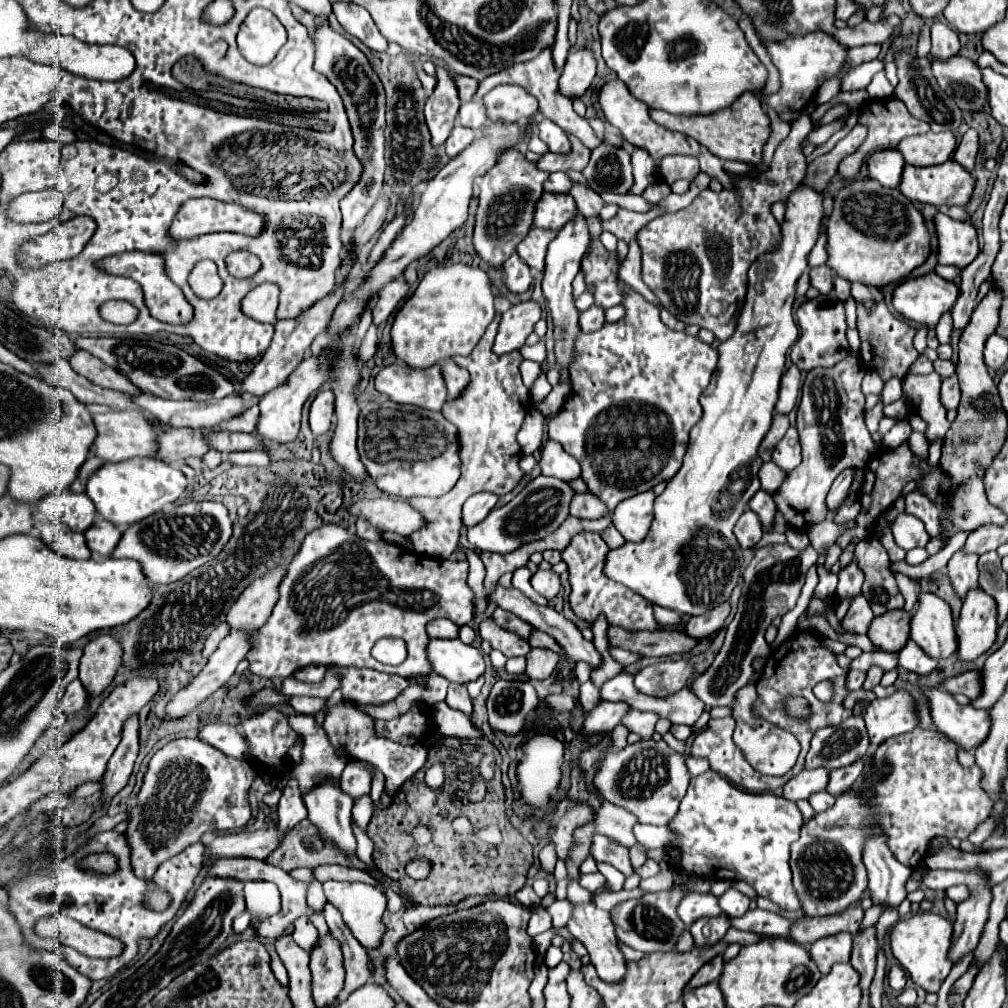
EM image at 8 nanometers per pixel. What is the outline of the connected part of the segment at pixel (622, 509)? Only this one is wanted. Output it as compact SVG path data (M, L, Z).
M646 491L640 495L634 495L630 499L624 499L614 509L614 525L622 533L626 541L642 541L650 529L652 523L652 503L654 503L654 493Z

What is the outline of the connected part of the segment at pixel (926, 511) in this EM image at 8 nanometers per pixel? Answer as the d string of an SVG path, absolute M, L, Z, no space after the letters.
M914 491L906 495L906 513L918 517L924 525L930 537L938 537L942 533L942 519L940 519L940 507L936 507L926 495L920 491Z

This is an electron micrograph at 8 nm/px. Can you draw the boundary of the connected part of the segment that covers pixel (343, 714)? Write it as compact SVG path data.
M334 705L332 709L328 709L326 721L324 721L324 731L326 731L330 743L334 747L338 747L338 749L344 749L348 753L348 757L352 757L352 759L366 759L366 761L374 763L374 767L378 771L382 771L384 777L386 777L388 793L394 795L402 787L402 783L406 779L410 779L420 767L424 767L430 743L416 743L416 745L392 743L390 739L384 739L384 737L376 735L374 723L376 723L374 717L364 715L362 711L358 711L354 707Z

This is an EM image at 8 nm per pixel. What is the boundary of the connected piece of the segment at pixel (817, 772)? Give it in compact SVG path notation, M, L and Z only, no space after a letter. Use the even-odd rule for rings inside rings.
M818 767L818 769L802 769L798 775L794 775L786 785L784 785L784 797L790 801L798 799L808 799L810 793L824 791L828 785L828 769Z

